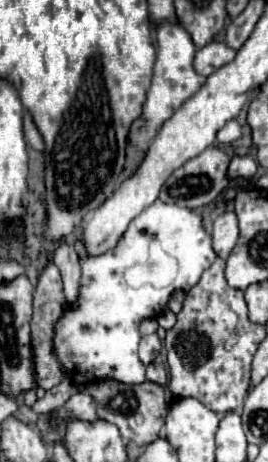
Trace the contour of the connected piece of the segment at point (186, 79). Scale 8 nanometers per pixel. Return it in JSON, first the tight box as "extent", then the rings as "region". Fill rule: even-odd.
{"extent":[125,23,205,177],"region":[[[161,23],[155,29],[157,37],[157,59],[155,59],[155,69],[153,69],[153,81],[147,93],[147,101],[143,105],[143,113],[137,121],[133,121],[129,129],[129,145],[127,145],[127,159],[125,159],[125,171],[127,177],[135,173],[135,169],[141,165],[145,151],[161,125],[189,99],[193,97],[201,85],[205,83],[205,77],[197,75],[193,69],[193,57],[195,57],[195,45],[189,37],[189,33],[181,25],[171,25],[171,23]],[[133,167],[133,171],[131,171]]]}

